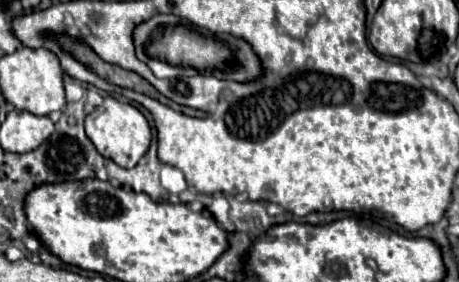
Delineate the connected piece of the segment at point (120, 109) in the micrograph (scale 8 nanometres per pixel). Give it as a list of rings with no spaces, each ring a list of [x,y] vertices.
[[[110,95],[104,97],[104,103],[100,107],[86,115],[86,135],[104,157],[128,169],[140,161],[140,157],[148,151],[152,139],[152,131],[146,117],[134,105],[122,103]]]

